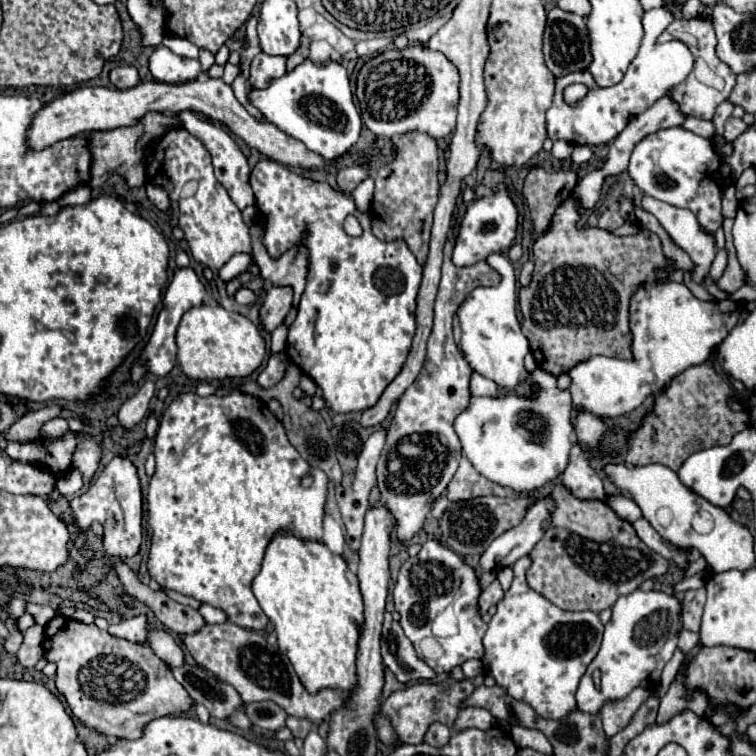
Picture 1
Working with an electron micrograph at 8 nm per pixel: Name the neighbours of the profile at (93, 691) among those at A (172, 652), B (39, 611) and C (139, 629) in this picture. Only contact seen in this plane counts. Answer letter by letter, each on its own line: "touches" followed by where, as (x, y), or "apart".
A: touches (157, 655)
B: touches (49, 619)
C: touches (124, 638)

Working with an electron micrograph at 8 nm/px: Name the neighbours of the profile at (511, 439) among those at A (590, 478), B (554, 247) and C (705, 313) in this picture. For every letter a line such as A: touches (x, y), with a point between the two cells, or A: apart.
A: touches (568, 459)
B: touches (547, 372)
C: touches (571, 399)

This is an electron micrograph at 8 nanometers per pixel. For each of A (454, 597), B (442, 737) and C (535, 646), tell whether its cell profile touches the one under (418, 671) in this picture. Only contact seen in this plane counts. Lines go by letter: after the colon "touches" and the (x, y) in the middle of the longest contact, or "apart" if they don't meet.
A: touches (415, 649)
B: apart
C: apart

